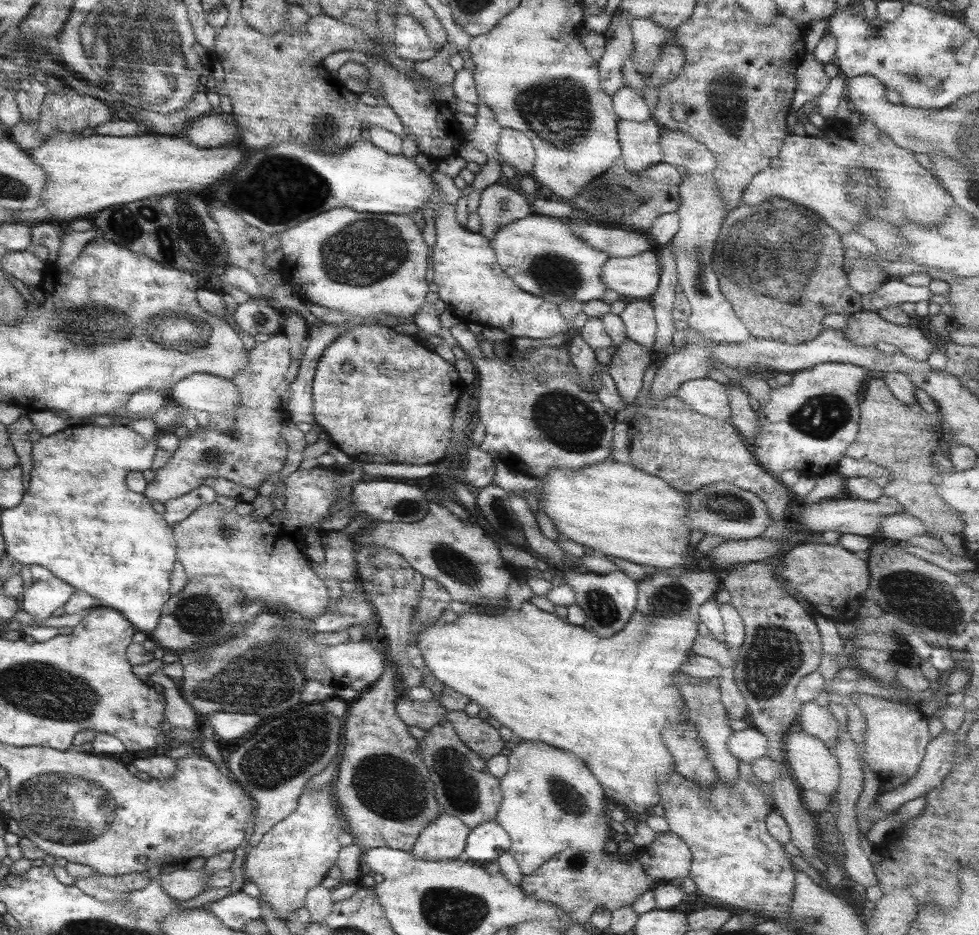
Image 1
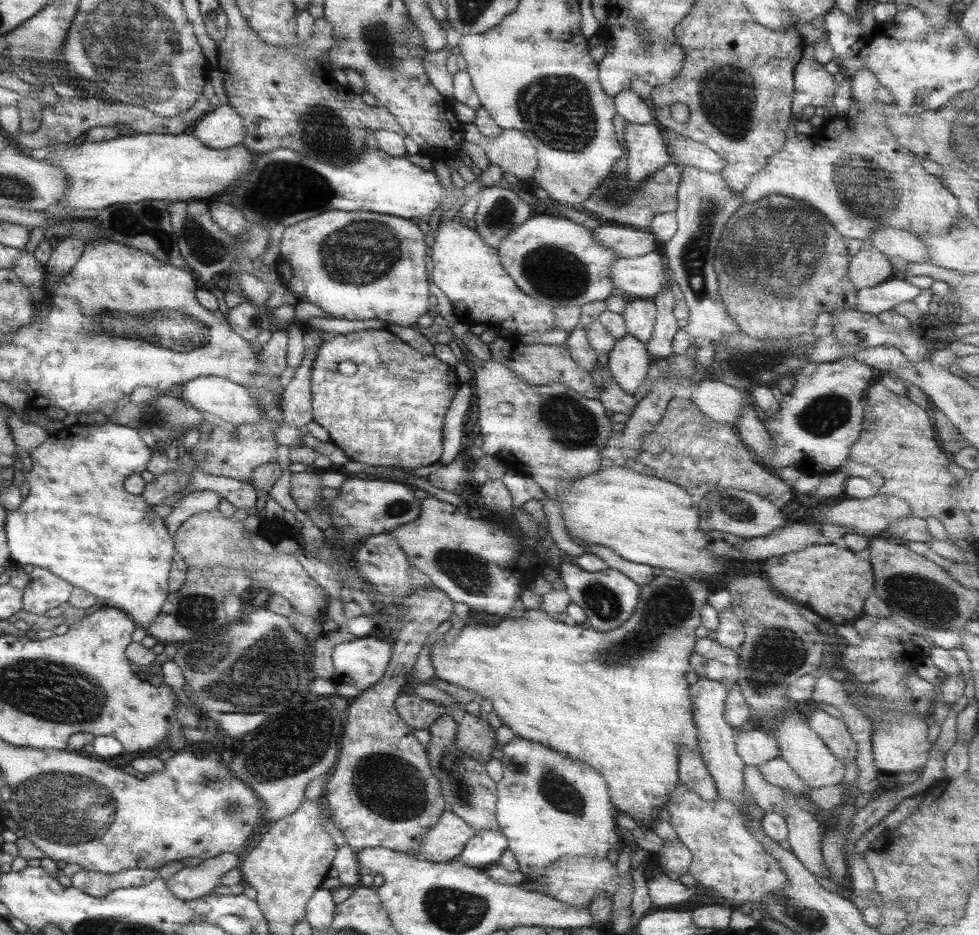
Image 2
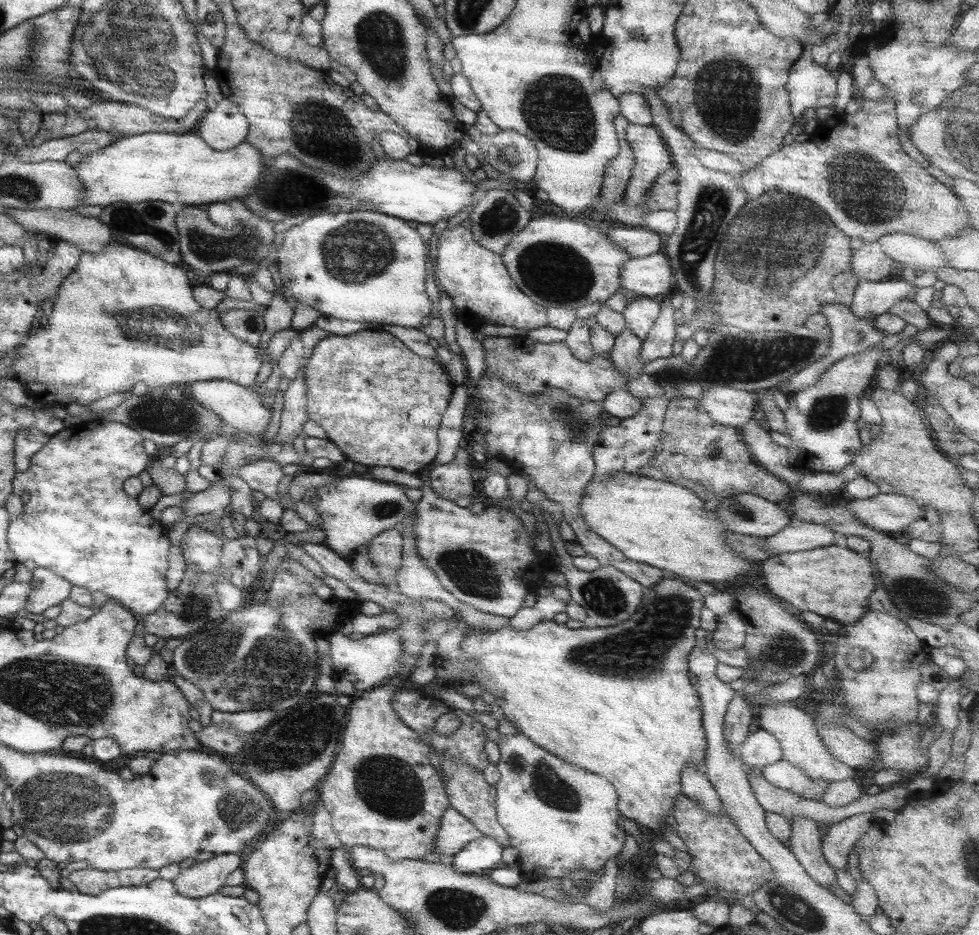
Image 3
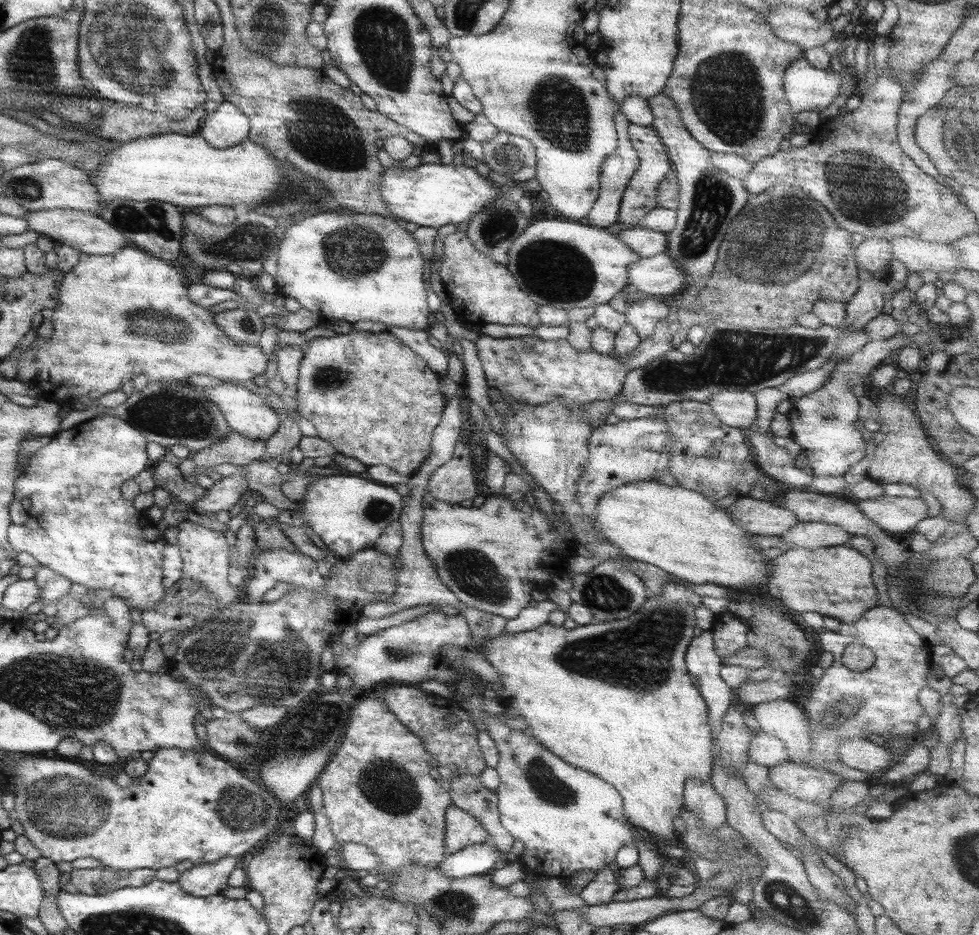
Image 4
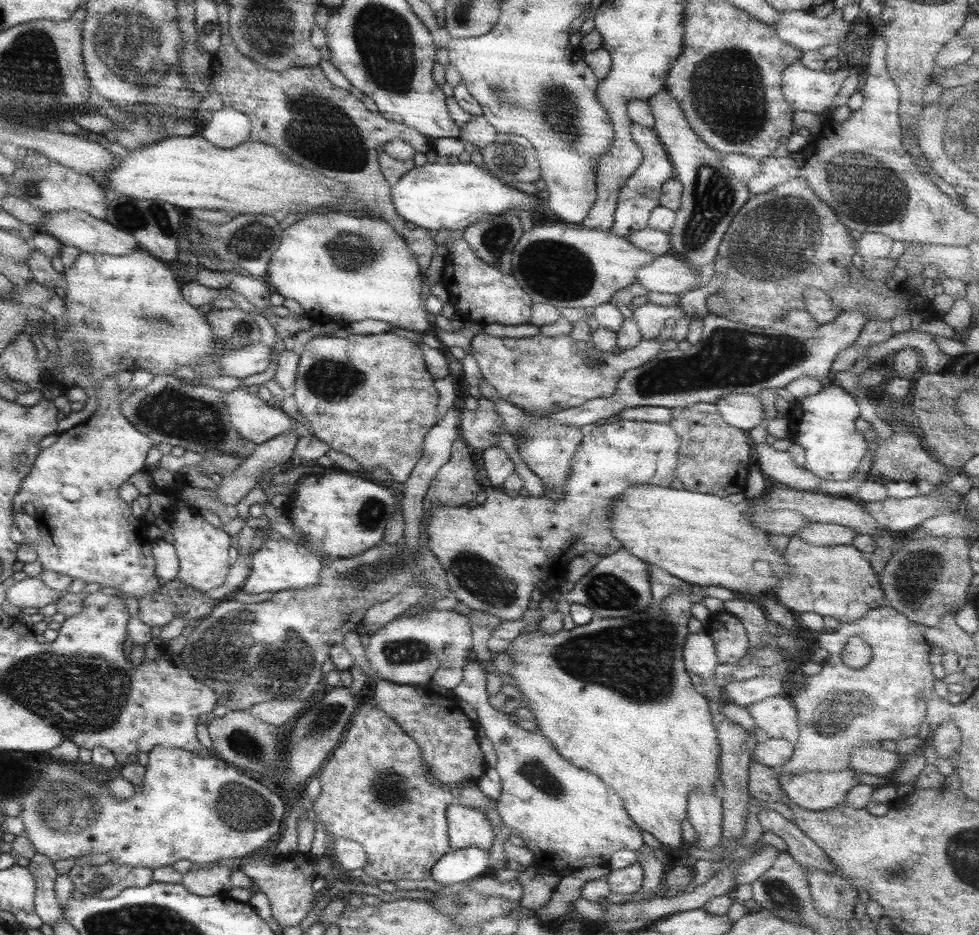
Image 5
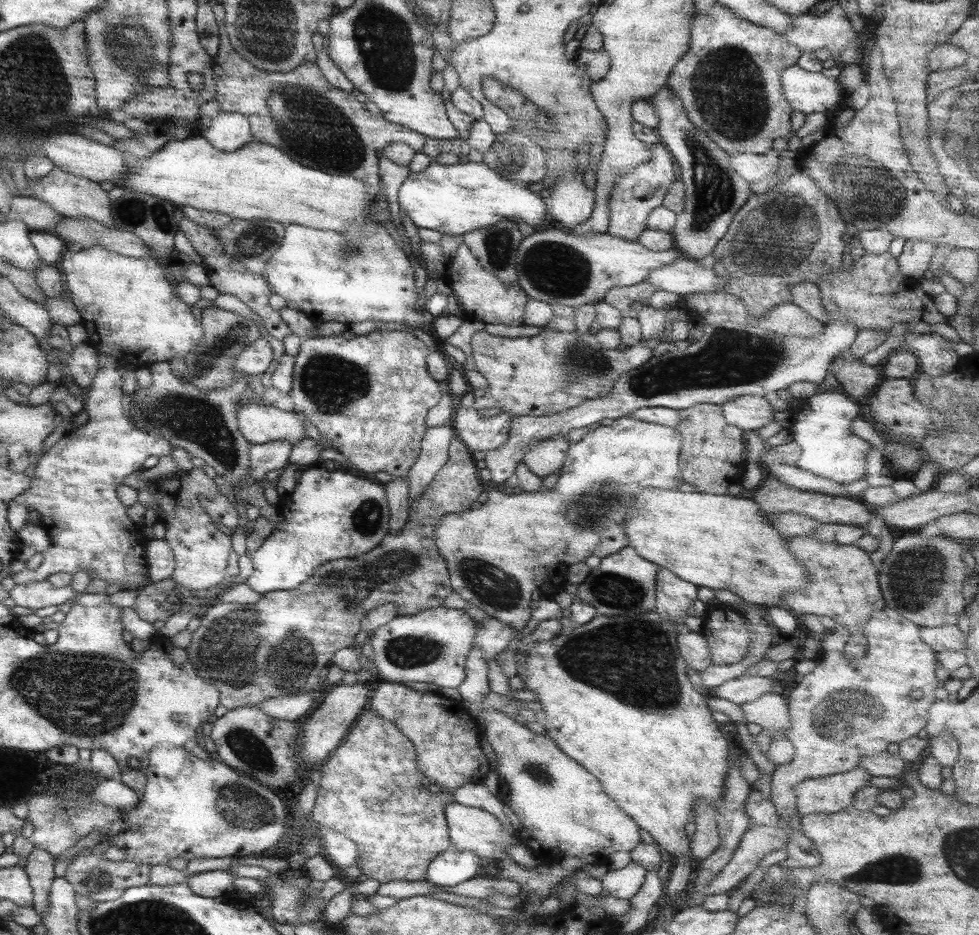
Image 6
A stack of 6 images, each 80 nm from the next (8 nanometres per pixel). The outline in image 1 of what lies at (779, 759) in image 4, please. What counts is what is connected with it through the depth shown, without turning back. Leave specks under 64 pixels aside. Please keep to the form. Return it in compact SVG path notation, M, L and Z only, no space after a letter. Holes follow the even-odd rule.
M753 728L732 731L726 742L728 751L741 762L749 764L766 756L766 738Z

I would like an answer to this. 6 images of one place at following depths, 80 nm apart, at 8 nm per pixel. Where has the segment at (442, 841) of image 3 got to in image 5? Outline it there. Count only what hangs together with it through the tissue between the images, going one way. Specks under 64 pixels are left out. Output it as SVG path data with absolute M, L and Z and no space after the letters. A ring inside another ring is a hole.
M456 802L445 809L445 816L446 835L451 851L473 847L491 856L489 848L496 832L481 811Z

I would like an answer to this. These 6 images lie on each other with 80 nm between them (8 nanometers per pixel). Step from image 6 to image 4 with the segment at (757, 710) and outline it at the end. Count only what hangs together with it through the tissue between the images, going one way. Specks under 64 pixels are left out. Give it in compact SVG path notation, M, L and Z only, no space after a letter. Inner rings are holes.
M774 700L749 707L759 724L759 731L779 739L785 747L788 760L806 765L810 751L808 724L802 709L795 703Z

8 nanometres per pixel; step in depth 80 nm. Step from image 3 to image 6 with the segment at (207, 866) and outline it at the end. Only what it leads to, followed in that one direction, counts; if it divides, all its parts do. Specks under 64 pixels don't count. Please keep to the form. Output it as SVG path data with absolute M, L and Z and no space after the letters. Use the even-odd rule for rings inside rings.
M213 870L187 876L185 883L197 896L225 897L228 892L233 890L233 877L227 870Z

